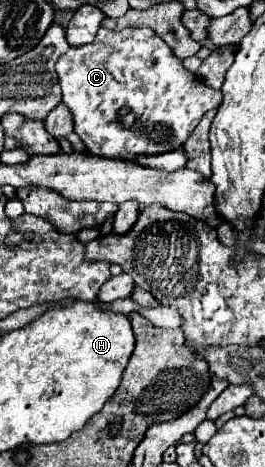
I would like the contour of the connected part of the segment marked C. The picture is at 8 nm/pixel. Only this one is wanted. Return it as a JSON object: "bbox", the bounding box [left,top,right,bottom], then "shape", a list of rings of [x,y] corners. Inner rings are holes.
{"bbox":[55,28,221,160],"shape":[[[101,28],[91,44],[83,44],[81,48],[71,46],[67,54],[59,58],[55,70],[63,90],[63,102],[75,120],[75,132],[87,150],[97,156],[135,160],[139,156],[157,156],[181,148],[205,112],[221,104],[221,90],[209,88],[191,74],[151,28],[125,28],[119,32]]]}

